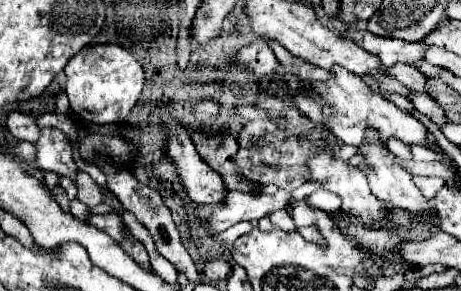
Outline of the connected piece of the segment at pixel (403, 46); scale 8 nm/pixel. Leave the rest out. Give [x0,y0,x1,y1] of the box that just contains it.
[348,29,428,69]

